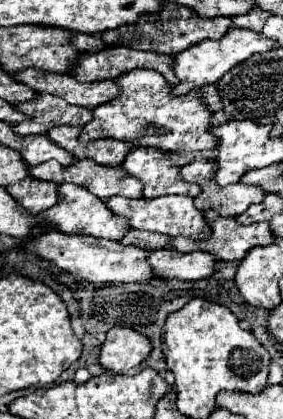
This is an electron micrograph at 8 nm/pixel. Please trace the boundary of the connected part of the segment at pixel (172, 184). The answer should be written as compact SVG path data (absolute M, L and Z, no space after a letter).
M134 148L122 168L142 180L144 198L158 198L164 194L184 194L196 198L202 190L198 184L184 182L180 166L172 164L162 150L156 148Z

